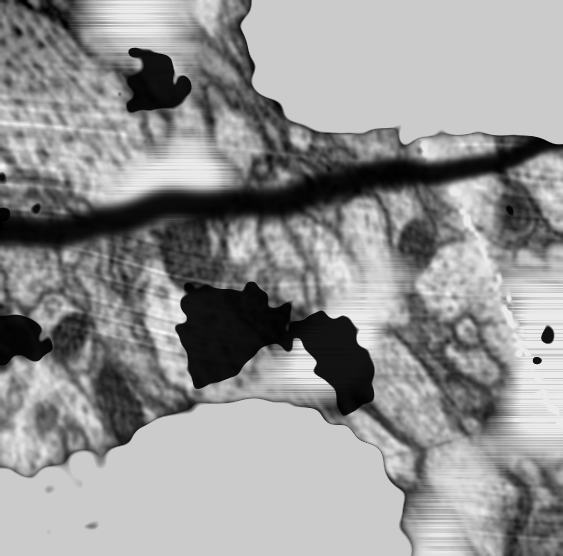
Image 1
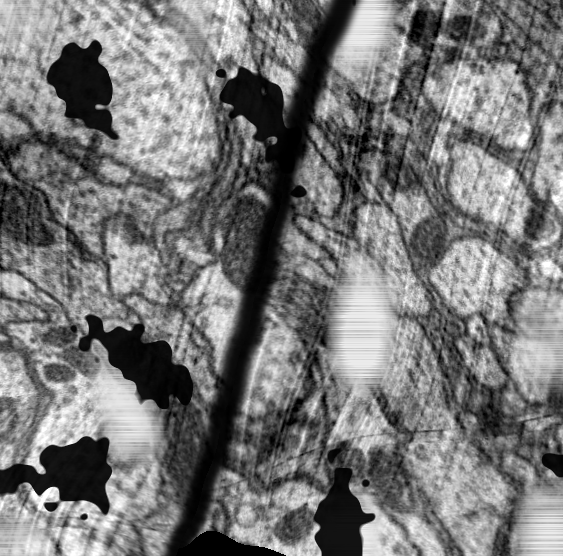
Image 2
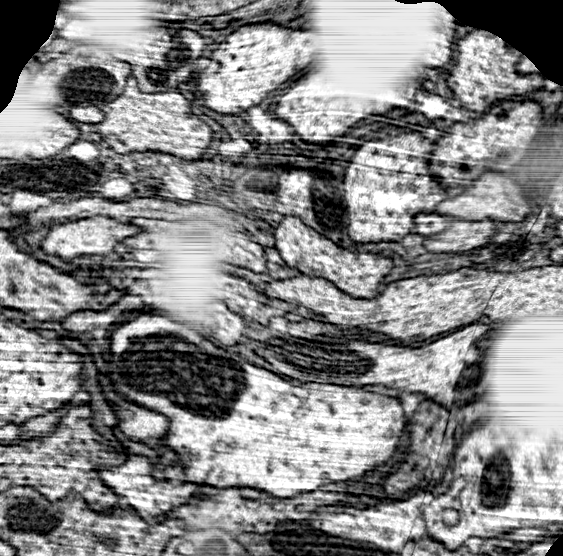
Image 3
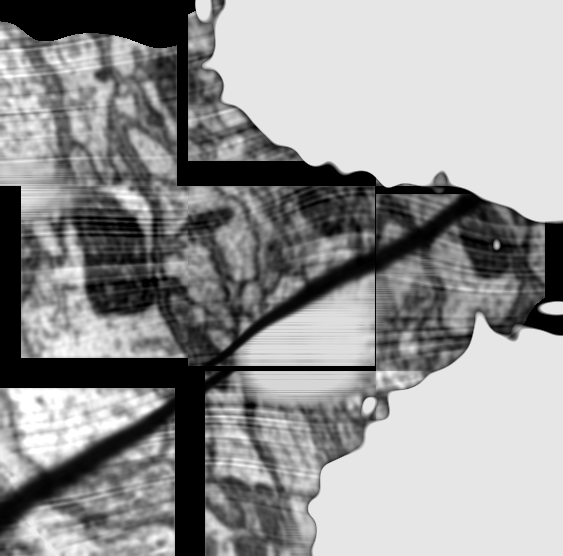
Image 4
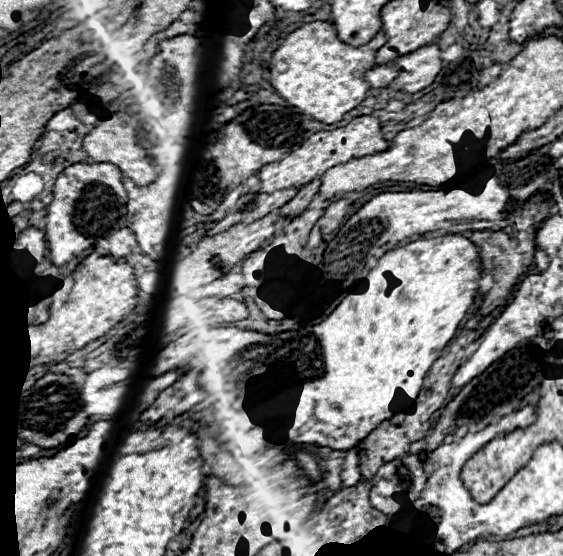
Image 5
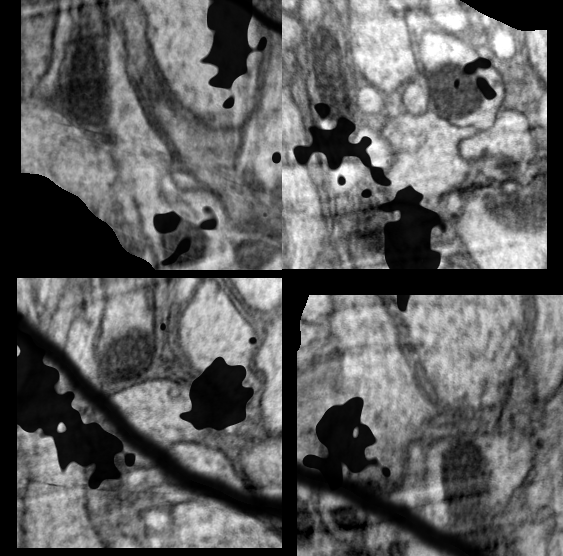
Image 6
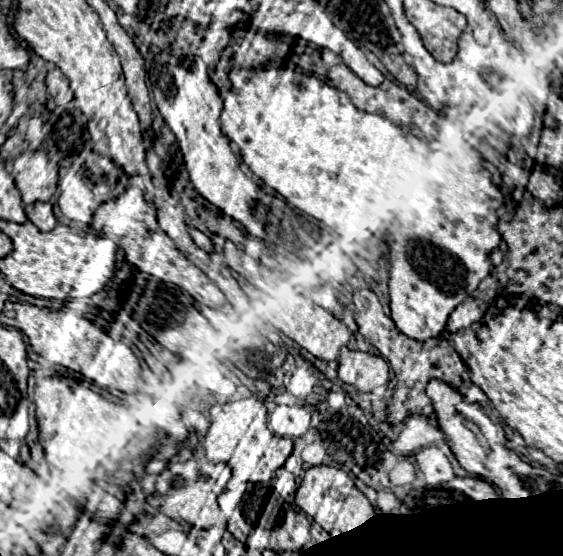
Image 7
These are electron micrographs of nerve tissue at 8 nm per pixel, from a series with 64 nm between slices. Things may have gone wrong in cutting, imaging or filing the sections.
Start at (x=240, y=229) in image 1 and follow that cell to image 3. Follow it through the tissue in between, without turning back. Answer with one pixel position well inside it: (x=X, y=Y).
(x=226, y=326)

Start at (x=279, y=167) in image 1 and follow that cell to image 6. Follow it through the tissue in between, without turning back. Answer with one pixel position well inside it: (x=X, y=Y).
(x=301, y=208)

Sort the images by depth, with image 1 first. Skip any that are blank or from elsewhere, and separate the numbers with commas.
1, 2, 3, 4, 5, 6, 7

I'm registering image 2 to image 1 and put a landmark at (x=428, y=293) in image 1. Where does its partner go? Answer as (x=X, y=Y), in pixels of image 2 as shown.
(x=442, y=286)

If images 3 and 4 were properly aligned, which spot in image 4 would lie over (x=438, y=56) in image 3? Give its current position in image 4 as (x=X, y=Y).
(x=455, y=321)

